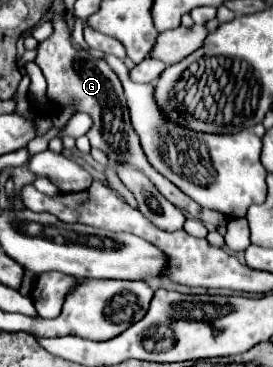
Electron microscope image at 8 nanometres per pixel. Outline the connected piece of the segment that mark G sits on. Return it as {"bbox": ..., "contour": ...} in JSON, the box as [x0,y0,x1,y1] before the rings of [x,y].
{"bbox":[38,17,228,225],"contour":[[[54,17],[54,33],[40,43],[40,59],[38,65],[48,81],[48,91],[46,91],[46,105],[40,105],[38,111],[48,113],[48,109],[52,107],[72,107],[74,113],[86,113],[92,117],[92,127],[86,133],[90,139],[90,145],[94,149],[100,149],[108,155],[108,161],[128,161],[130,165],[136,165],[136,169],[140,169],[154,185],[156,189],[160,189],[160,193],[178,209],[182,209],[184,213],[190,213],[192,217],[204,221],[204,223],[212,223],[212,225],[226,225],[228,219],[218,213],[218,211],[208,211],[202,209],[196,201],[192,201],[186,193],[182,193],[180,189],[176,189],[176,185],[172,185],[164,175],[156,173],[156,169],[152,169],[152,165],[148,165],[148,159],[144,157],[142,145],[140,145],[140,137],[136,137],[130,117],[128,117],[128,105],[126,105],[126,97],[124,97],[124,89],[120,85],[120,79],[116,77],[116,73],[108,67],[106,61],[96,59],[94,55],[90,55],[88,51],[76,51],[70,43],[70,31],[64,23],[62,17]]]}

